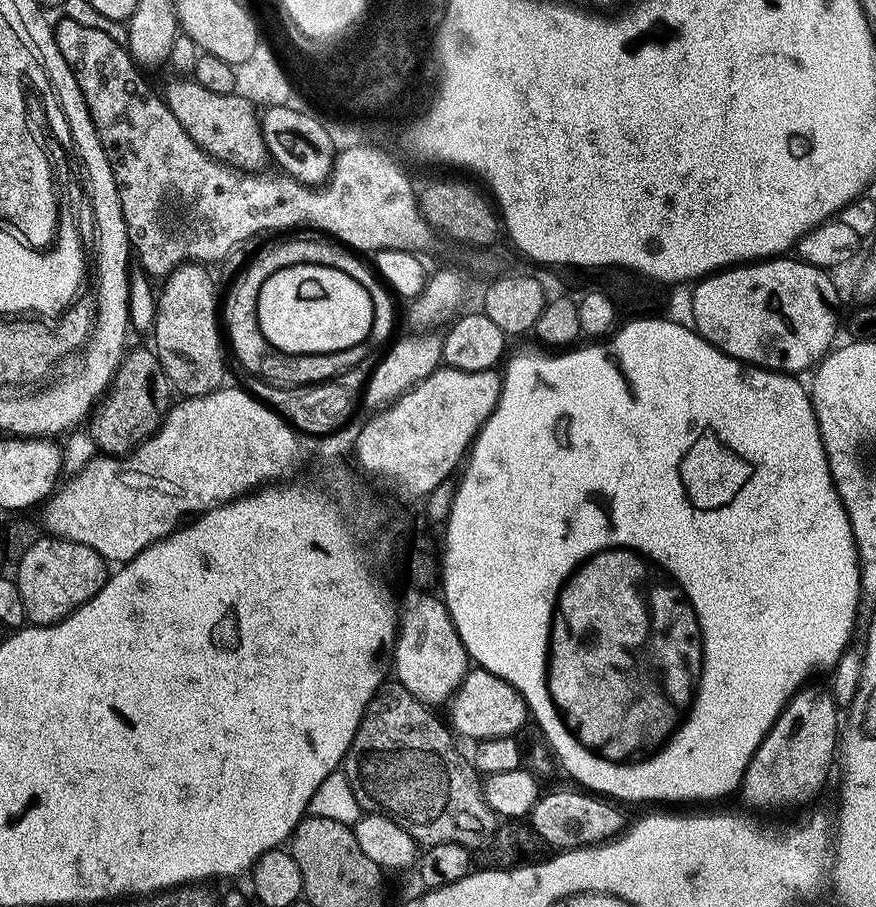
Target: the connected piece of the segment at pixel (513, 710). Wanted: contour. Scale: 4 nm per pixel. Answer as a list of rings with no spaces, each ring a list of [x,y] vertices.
[[[479,666],[469,667],[456,693],[447,705],[447,723],[457,737],[465,736],[471,742],[516,736],[524,723],[529,723],[530,713],[520,691],[510,682]]]

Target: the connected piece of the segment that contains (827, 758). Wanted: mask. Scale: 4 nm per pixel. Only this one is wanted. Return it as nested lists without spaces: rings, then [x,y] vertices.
[[[801,687],[788,699],[744,771],[744,800],[756,808],[808,800],[818,795],[820,787],[828,780],[832,759],[835,761],[838,756],[838,709],[827,687],[808,687]]]

